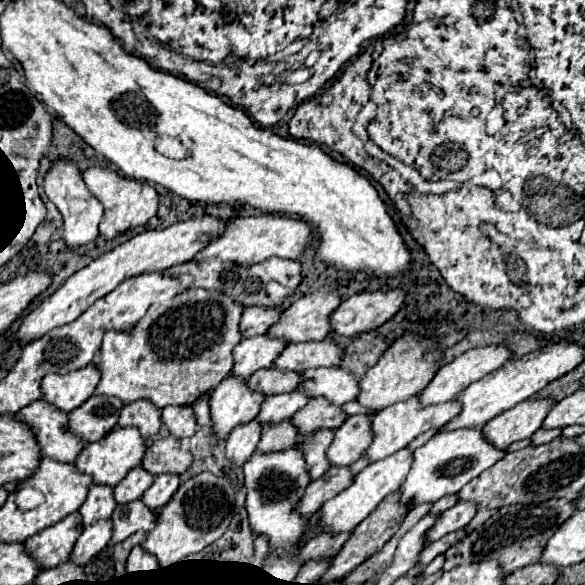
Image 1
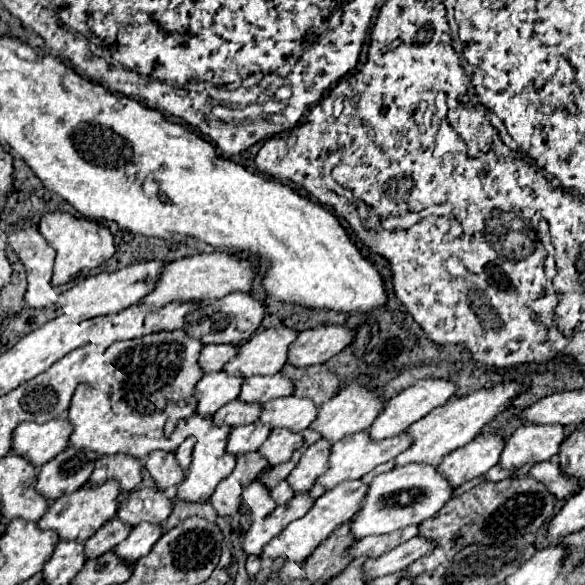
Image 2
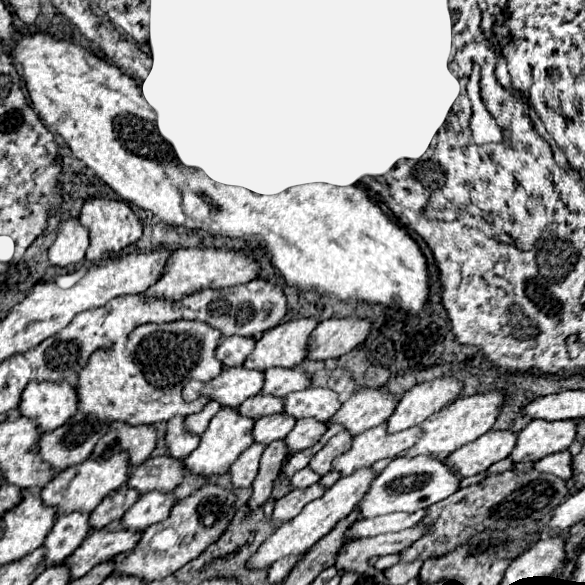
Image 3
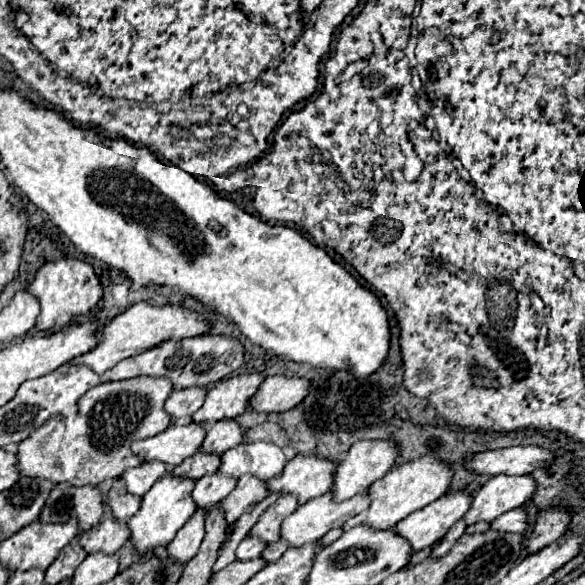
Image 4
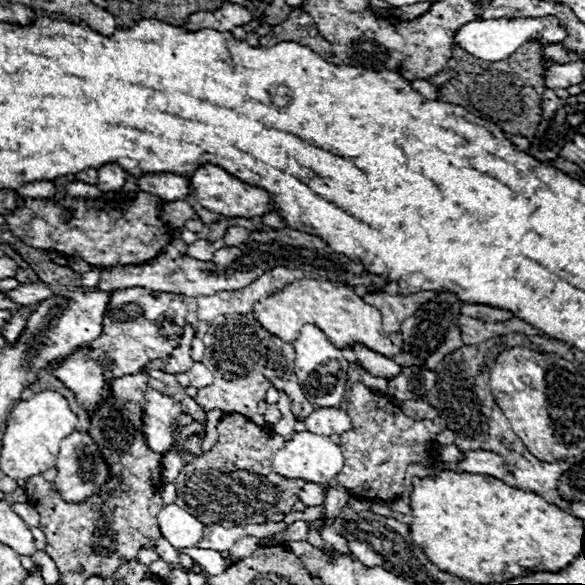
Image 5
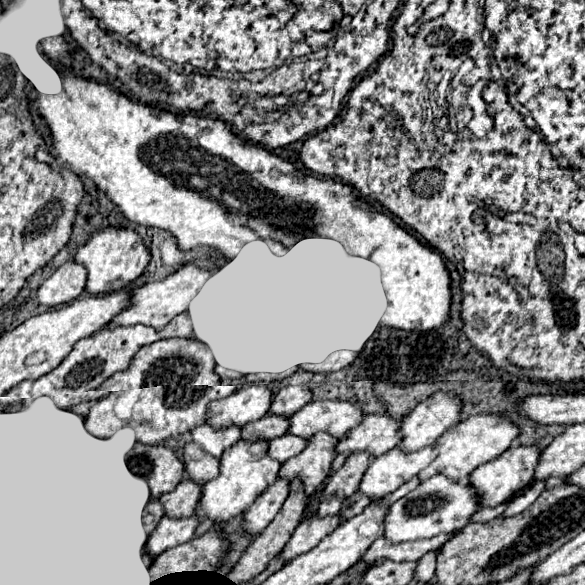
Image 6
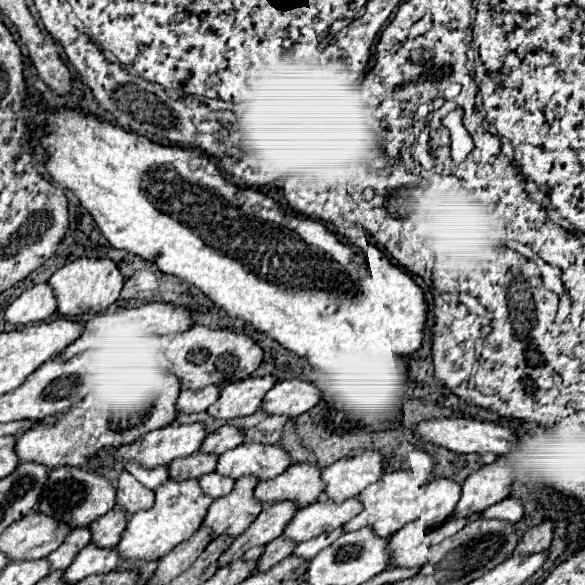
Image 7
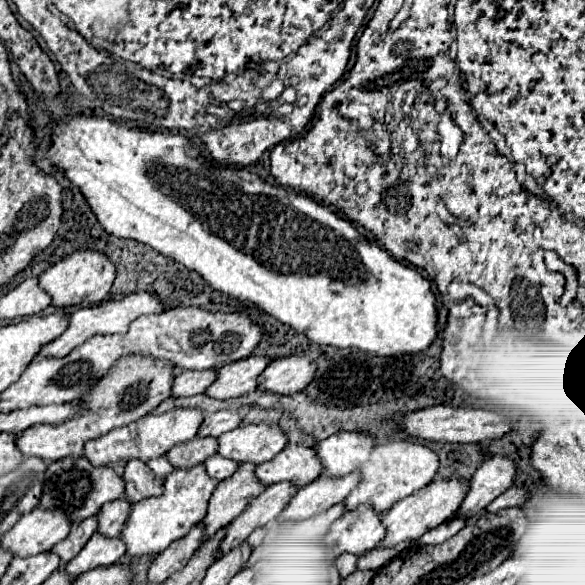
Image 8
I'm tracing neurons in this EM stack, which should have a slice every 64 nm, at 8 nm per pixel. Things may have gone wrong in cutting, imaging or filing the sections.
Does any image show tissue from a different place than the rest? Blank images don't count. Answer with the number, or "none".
5

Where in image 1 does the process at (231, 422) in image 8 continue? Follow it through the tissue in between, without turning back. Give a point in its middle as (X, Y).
(298, 357)

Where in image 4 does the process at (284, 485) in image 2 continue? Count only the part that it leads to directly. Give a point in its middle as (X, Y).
(252, 547)

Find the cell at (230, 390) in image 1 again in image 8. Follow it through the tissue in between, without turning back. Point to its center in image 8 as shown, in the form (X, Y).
(155, 522)

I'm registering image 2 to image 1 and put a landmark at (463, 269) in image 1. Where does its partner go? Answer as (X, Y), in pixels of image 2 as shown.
(424, 300)

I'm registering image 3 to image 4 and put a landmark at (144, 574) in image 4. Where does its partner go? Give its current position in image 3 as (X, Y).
(197, 511)

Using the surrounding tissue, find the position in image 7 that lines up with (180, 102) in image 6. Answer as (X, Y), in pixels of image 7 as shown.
(168, 130)

